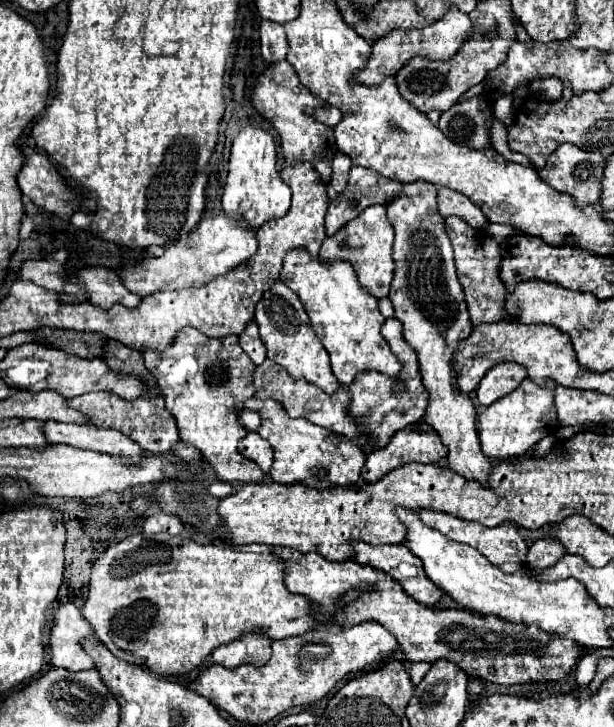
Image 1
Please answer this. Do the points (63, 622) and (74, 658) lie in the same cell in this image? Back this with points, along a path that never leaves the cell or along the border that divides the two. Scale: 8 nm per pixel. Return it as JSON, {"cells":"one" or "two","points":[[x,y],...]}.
{"cells":"one","points":[[70,640]]}

